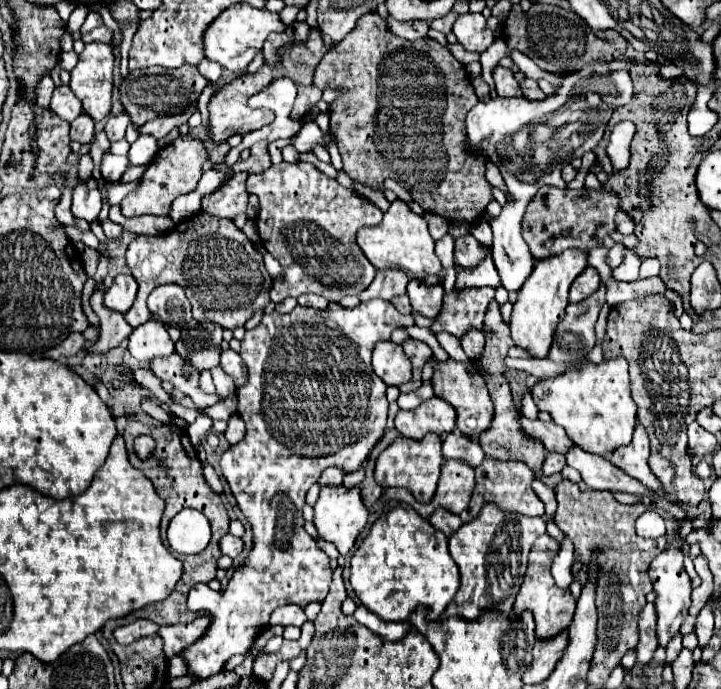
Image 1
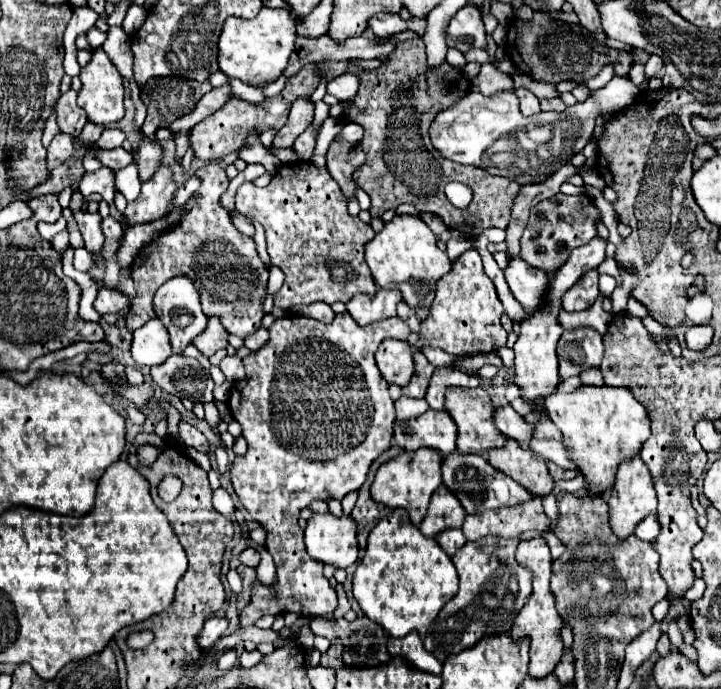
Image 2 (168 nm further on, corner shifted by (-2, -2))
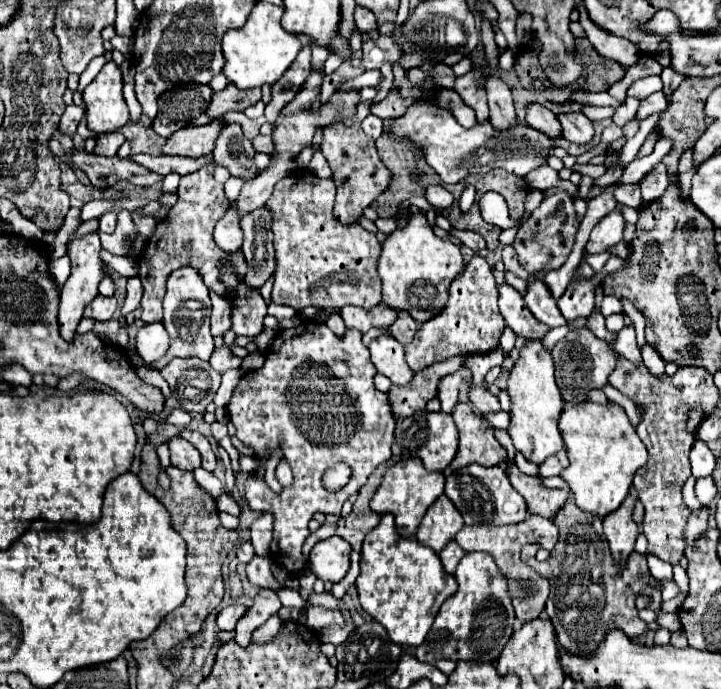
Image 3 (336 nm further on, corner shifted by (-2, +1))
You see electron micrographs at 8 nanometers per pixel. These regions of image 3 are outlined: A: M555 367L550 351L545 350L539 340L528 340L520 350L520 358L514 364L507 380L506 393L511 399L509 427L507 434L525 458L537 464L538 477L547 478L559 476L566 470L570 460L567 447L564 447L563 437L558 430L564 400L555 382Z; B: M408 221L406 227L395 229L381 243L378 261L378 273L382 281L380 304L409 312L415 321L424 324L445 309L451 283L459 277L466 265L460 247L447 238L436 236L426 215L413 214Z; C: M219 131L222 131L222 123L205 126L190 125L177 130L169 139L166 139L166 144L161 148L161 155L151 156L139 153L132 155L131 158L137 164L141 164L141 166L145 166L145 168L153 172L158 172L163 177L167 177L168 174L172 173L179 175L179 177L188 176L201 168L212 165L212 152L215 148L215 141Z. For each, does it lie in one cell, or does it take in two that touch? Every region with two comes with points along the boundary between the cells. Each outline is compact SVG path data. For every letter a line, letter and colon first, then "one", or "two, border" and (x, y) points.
A: two, border (564, 447), (551, 455), (538, 465)
B: one
C: two, border (161, 155), (191, 157), (211, 155)

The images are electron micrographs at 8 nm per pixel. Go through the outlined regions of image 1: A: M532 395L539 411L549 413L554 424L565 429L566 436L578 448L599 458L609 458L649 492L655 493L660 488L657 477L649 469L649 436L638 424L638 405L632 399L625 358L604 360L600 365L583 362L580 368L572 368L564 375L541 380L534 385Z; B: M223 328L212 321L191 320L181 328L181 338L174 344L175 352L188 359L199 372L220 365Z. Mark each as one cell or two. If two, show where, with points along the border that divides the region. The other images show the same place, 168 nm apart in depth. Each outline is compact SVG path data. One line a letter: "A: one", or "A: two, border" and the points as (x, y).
A: two, border (638, 424), (634, 428), (630, 441), (618, 447), (609, 457)
B: one

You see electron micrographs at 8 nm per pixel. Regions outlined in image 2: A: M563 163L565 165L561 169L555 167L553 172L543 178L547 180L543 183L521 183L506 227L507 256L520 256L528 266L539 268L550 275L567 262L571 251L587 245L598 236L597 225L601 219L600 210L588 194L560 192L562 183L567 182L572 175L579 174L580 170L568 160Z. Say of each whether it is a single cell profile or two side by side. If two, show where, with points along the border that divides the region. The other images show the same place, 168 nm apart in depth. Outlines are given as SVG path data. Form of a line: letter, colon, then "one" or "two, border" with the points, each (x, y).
A: two, border (560, 192), (540, 200), (529, 211), (519, 240), (519, 255)

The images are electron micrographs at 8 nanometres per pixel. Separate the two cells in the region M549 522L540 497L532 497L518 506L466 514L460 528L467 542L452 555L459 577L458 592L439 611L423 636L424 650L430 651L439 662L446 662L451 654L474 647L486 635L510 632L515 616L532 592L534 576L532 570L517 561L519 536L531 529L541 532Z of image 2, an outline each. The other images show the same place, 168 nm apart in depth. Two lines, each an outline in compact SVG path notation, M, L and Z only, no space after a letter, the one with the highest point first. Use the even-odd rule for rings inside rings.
M532 497L527 502L518 503L518 506L466 514L460 528L467 541L474 541L486 535L513 538L531 529L541 532L549 522L541 498Z
M486 535L467 541L452 555L457 570L458 592L439 611L429 630L423 636L424 650L435 655L439 662L446 662L451 654L474 647L486 635L510 632L515 616L528 601L532 592L532 570L520 565L516 558L521 537L500 538Z

